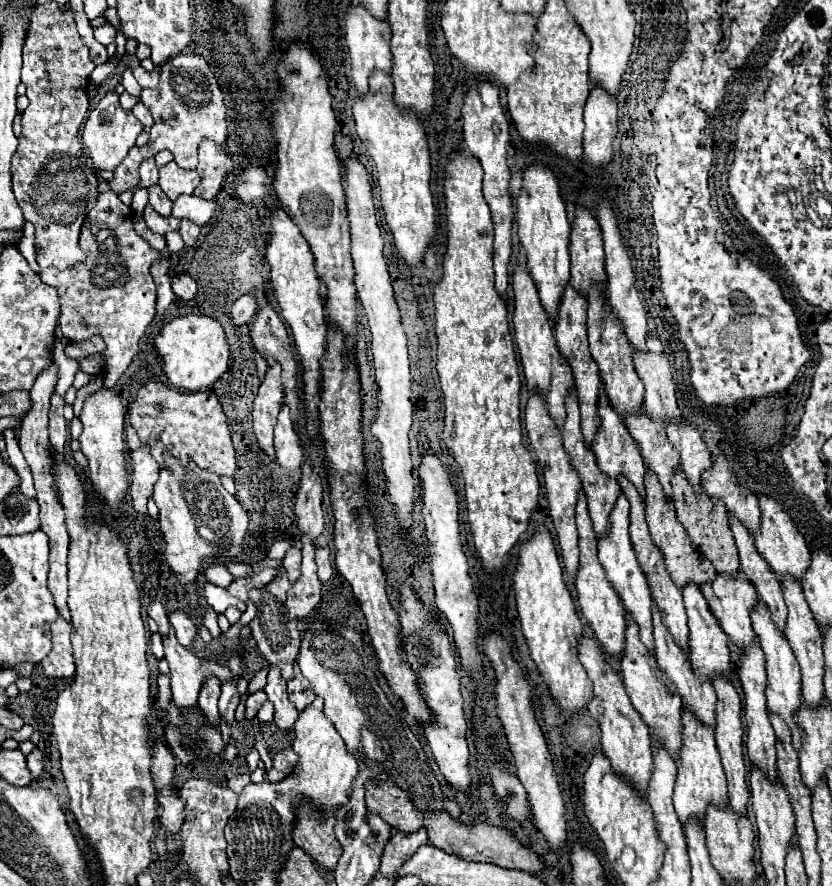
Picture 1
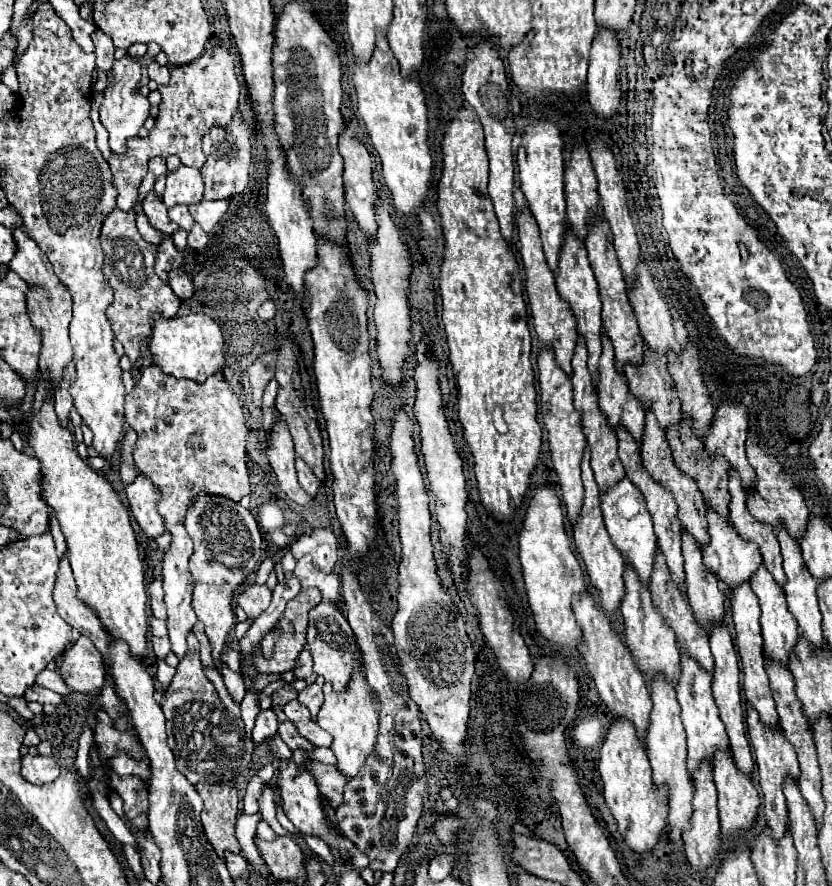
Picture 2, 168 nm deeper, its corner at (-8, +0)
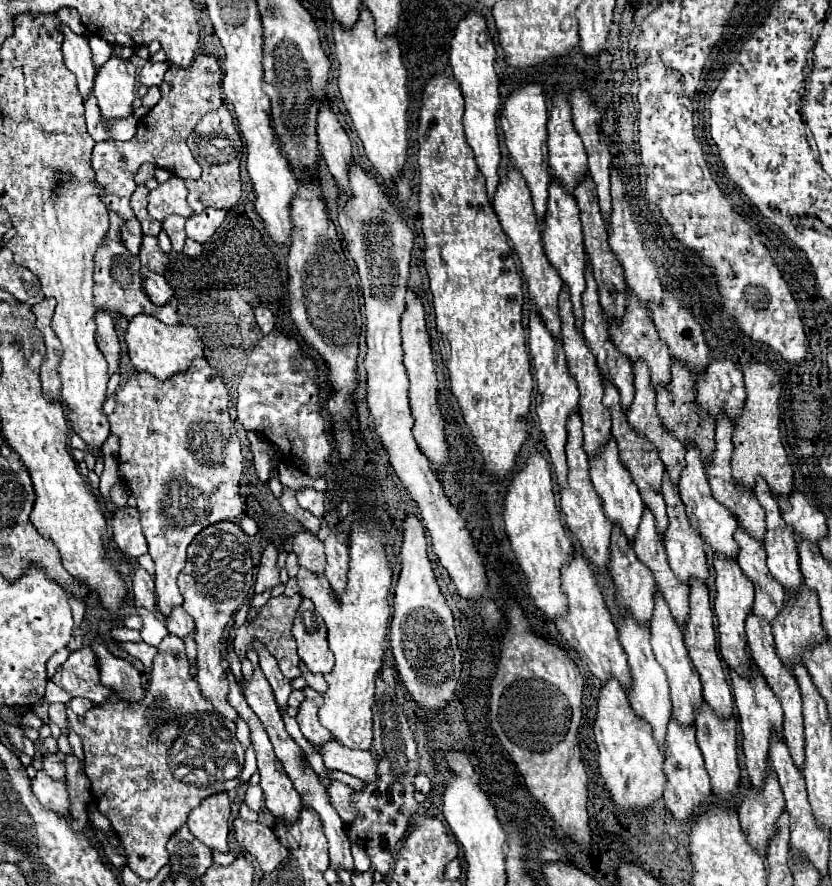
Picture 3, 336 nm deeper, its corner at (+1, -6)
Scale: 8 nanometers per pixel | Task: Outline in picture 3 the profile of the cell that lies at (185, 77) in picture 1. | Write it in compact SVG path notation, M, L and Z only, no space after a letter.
M197 55L193 59L193 65L187 69L171 65L161 85L161 101L139 121L133 139L127 143L103 141L95 145L91 155L95 181L103 187L101 201L109 209L119 213L123 219L133 217L129 207L129 199L137 187L133 177L143 163L153 163L181 179L197 179L201 175L201 167L197 165L187 147L187 137L205 113L217 109L223 103L221 75L223 73L217 59L209 55Z

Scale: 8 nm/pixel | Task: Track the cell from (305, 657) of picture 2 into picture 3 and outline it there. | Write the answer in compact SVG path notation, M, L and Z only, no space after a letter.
M301 665L301 671L303 671L303 677L307 679L309 687L313 687L313 689L315 689L315 691L319 691L319 693L325 693L325 691L327 691L327 683L325 683L323 675L307 671L307 667L305 667L305 665Z

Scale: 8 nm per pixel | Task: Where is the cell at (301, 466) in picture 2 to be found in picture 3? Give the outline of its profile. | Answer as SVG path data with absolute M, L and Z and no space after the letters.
M301 489L297 491L297 501L303 509L311 511L315 517L321 517L325 513L325 503L323 503L323 495L317 493L315 489Z

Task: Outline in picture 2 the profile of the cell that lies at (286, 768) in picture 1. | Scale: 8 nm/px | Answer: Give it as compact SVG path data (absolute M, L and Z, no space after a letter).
M314 759L306 761L304 765L314 775L320 793L328 799L328 805L332 805L336 809L340 805L340 799L342 799L342 793L344 793L344 785L346 785L344 775L340 775L340 771L336 771L334 765L324 765L324 763L314 761Z

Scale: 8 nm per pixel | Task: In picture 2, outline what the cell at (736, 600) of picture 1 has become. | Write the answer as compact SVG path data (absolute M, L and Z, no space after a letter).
M708 507L708 533L710 533L710 545L702 549L702 557L704 557L704 565L710 569L712 575L716 575L722 585L732 593L736 587L750 583L752 575L758 571L758 567L762 565L760 559L760 551L756 551L754 543L744 543L744 539L740 539L740 535L736 535L736 531L732 529L732 525L724 519L720 519L710 507Z

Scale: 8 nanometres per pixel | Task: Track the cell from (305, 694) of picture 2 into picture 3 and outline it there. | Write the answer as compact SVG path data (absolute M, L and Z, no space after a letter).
M321 697L307 699L301 703L299 715L297 715L297 723L299 723L305 739L311 741L315 747L333 739L333 735L319 723L319 717L317 717L319 707L321 707Z

